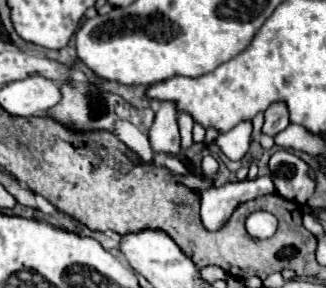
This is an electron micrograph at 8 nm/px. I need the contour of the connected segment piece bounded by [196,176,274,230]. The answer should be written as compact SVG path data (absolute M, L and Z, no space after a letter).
M258 176L254 180L232 182L222 188L210 186L206 190L196 190L200 196L200 216L206 230L218 230L234 212L234 208L246 200L266 196L274 192L270 176Z

